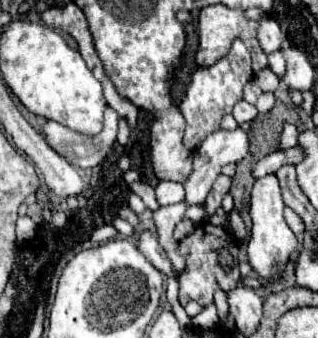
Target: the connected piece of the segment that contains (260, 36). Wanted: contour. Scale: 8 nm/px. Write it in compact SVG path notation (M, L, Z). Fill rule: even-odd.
M263 16L259 20L259 28L257 28L257 40L259 40L259 46L263 48L265 54L271 54L275 50L281 48L281 42L283 42L285 34L281 32L279 24L269 18L269 16Z

